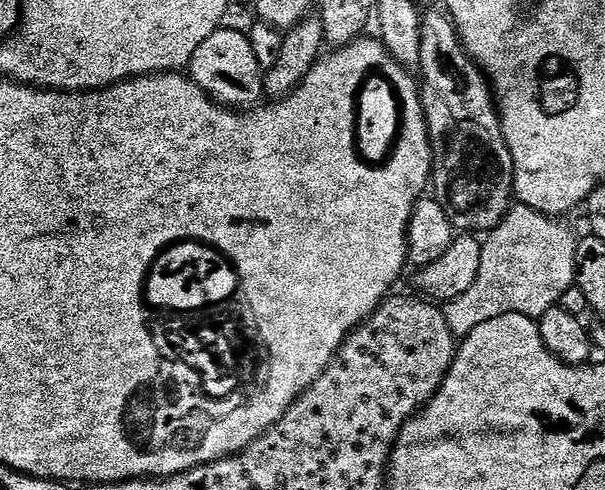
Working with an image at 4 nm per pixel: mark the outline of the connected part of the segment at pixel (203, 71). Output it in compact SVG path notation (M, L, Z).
M221 28L215 30L199 48L194 52L190 64L186 68L192 81L206 92L212 101L229 110L250 110L261 105L264 93L265 70L254 57L254 47L251 46L247 33L242 29L228 30Z

